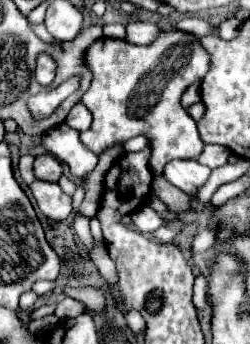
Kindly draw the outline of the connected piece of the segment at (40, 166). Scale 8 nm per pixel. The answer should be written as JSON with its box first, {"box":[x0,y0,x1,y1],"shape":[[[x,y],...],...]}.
{"box":[35,154,63,182],"shape":[[[43,154],[35,158],[35,176],[39,180],[47,180],[47,182],[59,182],[59,178],[63,176],[63,164],[51,156],[51,154]]]}

